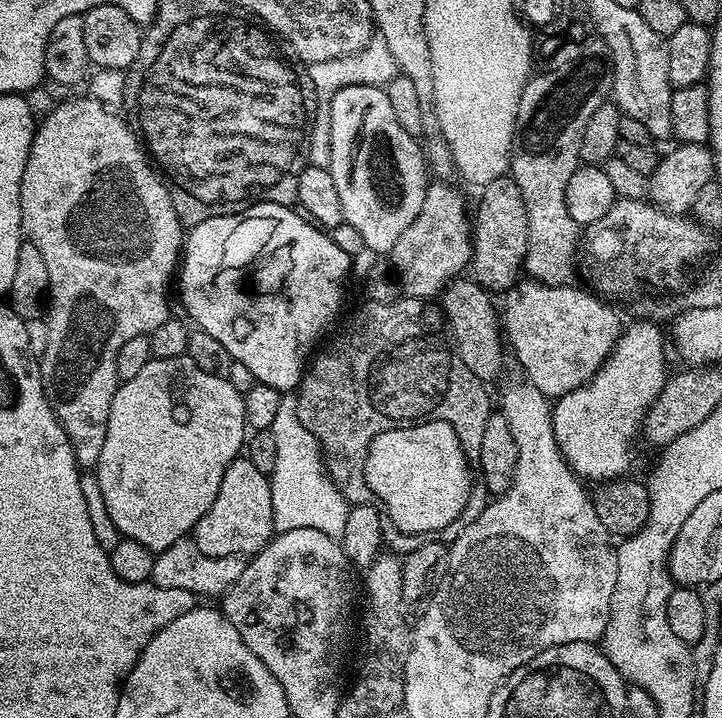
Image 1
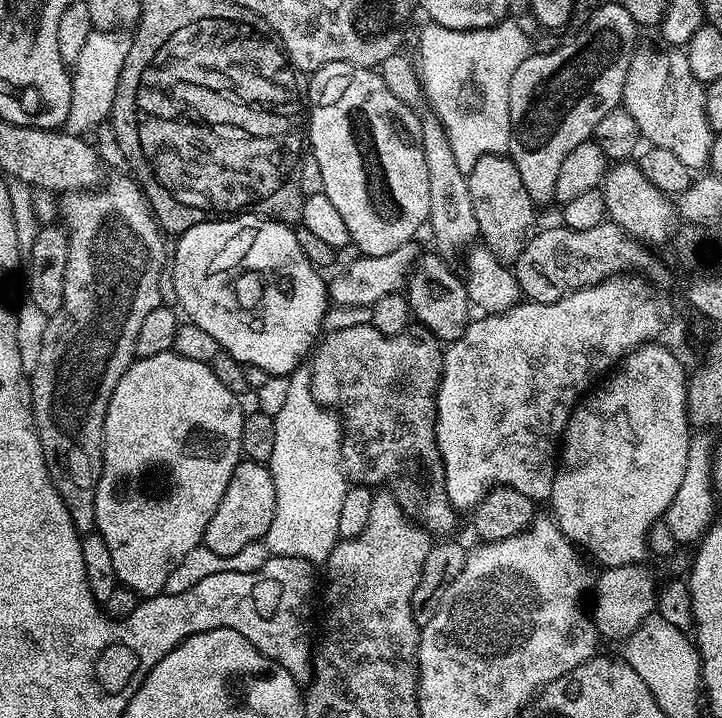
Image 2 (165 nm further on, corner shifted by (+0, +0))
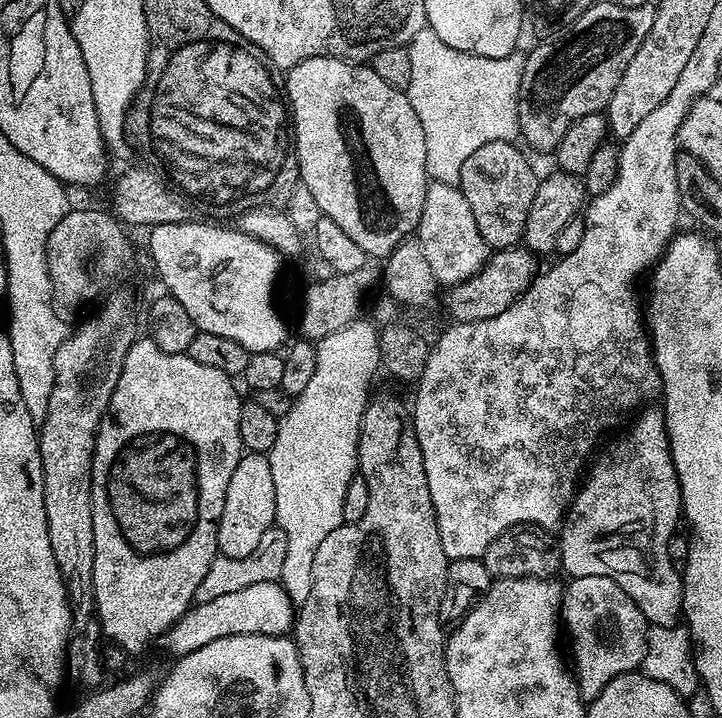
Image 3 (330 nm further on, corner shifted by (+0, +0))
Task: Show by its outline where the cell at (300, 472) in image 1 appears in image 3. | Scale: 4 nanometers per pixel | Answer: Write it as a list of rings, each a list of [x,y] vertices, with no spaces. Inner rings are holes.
[[[354,319],[346,326],[342,326],[342,330],[334,330],[334,334],[326,334],[326,338],[315,341],[318,363],[314,369],[314,375],[311,376],[310,383],[306,385],[306,390],[302,390],[302,394],[293,399],[292,406],[285,416],[279,417],[278,438],[274,438],[274,446],[266,454],[270,462],[270,470],[274,474],[275,527],[280,528],[282,534],[286,534],[286,562],[282,565],[282,574],[278,582],[284,587],[286,594],[292,599],[293,605],[296,606],[304,604],[306,598],[310,598],[310,586],[314,586],[314,554],[318,550],[318,545],[326,538],[326,534],[330,534],[330,530],[334,530],[339,524],[344,523],[342,502],[346,502],[346,486],[350,486],[350,482],[358,475],[358,465],[360,463],[358,458],[358,438],[360,437],[364,412],[370,403],[368,391],[372,388],[372,375],[376,371],[379,373],[382,368],[380,363],[380,333],[377,325],[371,319],[368,319],[369,321],[364,319]]]

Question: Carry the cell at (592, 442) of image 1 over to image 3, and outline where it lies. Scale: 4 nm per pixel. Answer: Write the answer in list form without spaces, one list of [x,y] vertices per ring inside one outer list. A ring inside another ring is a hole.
[[[656,406],[645,407],[628,432],[622,433],[600,457],[597,455],[591,461],[558,529],[558,551],[560,568],[568,571],[569,577],[609,576],[622,586],[649,625],[675,628],[681,623],[684,610],[684,582],[667,554],[667,544],[677,531],[676,523],[682,520],[680,483],[670,454],[664,413],[659,407],[652,407]]]

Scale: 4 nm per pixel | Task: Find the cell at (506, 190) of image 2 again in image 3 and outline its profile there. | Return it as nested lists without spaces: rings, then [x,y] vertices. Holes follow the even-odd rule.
[[[511,140],[486,142],[486,146],[474,150],[462,166],[462,178],[458,187],[470,202],[474,222],[478,222],[478,234],[487,242],[489,249],[515,248],[524,239],[526,218],[540,180],[532,164],[516,149]]]

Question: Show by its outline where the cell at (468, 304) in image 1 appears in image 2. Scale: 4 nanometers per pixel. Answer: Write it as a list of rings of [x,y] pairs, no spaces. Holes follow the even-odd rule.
[[[439,254],[431,255],[421,255],[415,266],[412,267],[406,285],[408,306],[412,310],[413,317],[417,321],[420,319],[425,324],[423,327],[431,335],[441,342],[451,342],[457,340],[468,329],[470,323],[468,292],[464,289],[463,279],[457,273],[455,276],[444,265],[447,264],[445,257]]]

